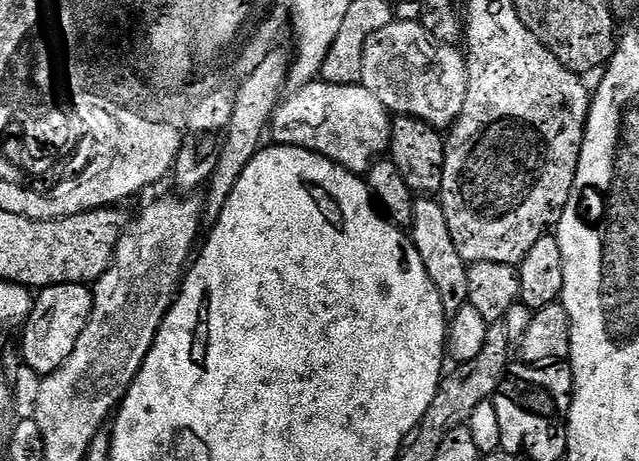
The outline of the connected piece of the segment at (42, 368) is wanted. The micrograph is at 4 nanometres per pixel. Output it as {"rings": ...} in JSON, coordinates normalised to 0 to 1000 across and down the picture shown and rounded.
{"rings":[[[130,616],[69,620],[53,640],[49,681],[33,709],[36,722],[36,785],[59,816],[83,809],[121,746],[146,672],[146,636]]]}

